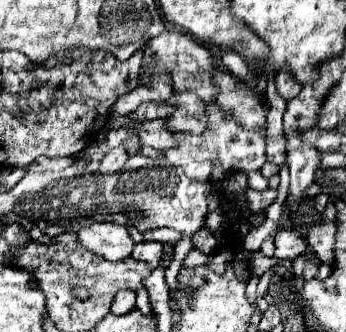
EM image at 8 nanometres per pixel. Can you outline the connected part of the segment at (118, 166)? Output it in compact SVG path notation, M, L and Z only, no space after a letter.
M118 146L118 148L112 148L104 160L100 162L100 172L102 174L114 174L118 170L122 170L122 166L126 164L128 160L128 150L124 146Z

